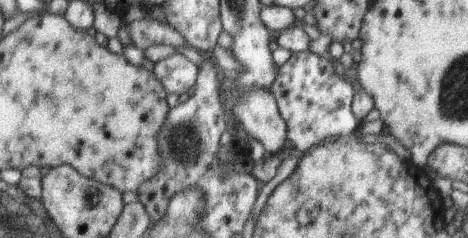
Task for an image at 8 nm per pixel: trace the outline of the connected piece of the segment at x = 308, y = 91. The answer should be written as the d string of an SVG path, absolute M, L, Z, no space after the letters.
M310 50L292 53L284 65L279 67L279 74L271 90L279 107L278 111L286 122L287 139L297 153L308 152L311 147L328 137L347 136L358 131L360 123L352 113L351 106L356 88L347 78L336 73L336 67L328 58L315 55Z

